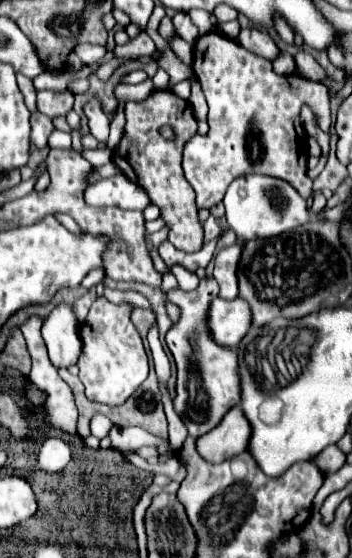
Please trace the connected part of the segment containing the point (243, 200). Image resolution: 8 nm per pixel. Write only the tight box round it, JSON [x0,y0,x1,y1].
[224,175,310,241]

